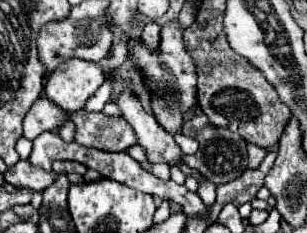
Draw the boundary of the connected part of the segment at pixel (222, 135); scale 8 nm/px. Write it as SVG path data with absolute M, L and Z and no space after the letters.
M200 118L184 122L182 134L190 136L190 138L196 138L200 142L200 150L194 156L186 156L184 162L188 166L192 166L192 168L198 168L216 186L236 180L246 170L246 164L248 164L246 142L238 134L234 134L234 132L230 132L226 128L212 128L208 120L200 120Z

